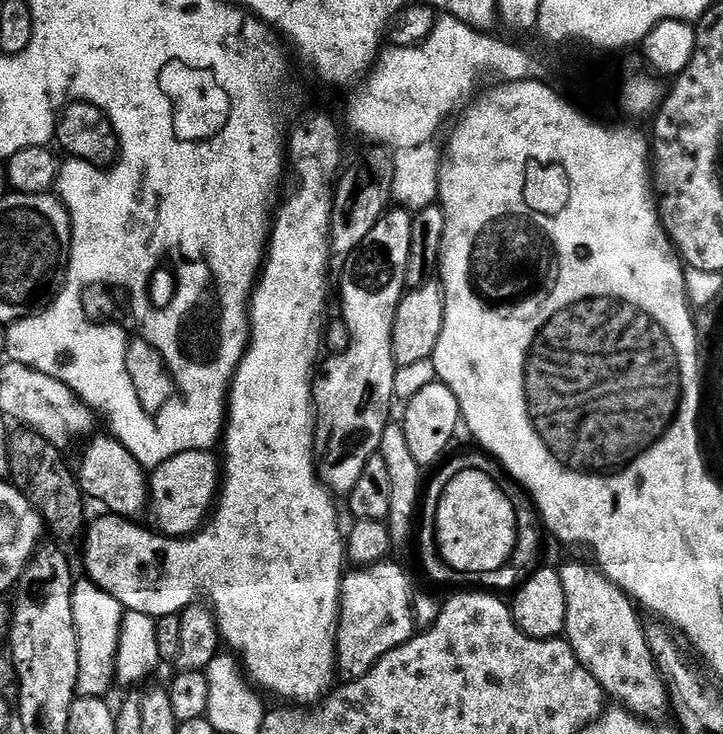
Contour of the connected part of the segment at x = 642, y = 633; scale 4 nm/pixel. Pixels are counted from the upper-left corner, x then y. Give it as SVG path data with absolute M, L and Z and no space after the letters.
M564 564L558 568L562 590L566 590L563 635L568 645L605 693L620 703L617 705L636 714L653 712L660 716L664 711L667 713L670 708L668 688L660 677L656 659L652 657L648 632L640 625L641 613L637 605L619 586L605 580L603 571L589 564Z

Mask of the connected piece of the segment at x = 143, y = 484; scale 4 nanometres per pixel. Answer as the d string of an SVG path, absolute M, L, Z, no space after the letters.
M105 434L91 440L84 450L84 461L78 467L78 479L81 491L91 501L102 502L113 515L133 519L144 508L147 509L150 500L147 471L115 437Z

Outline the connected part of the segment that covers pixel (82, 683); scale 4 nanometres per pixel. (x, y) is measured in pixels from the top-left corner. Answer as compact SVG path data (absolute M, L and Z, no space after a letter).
M87 578L77 579L72 594L72 616L79 640L79 676L77 695L105 697L115 681L116 654L124 609L112 595Z

